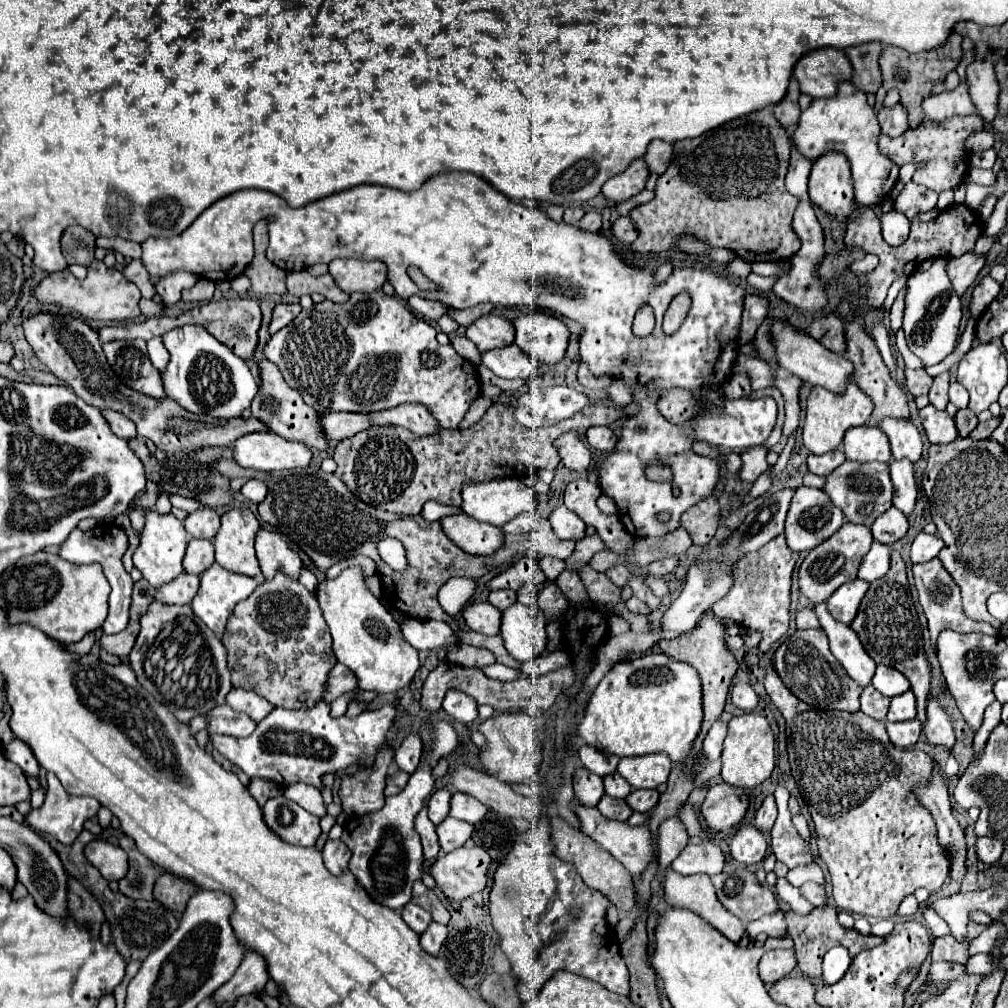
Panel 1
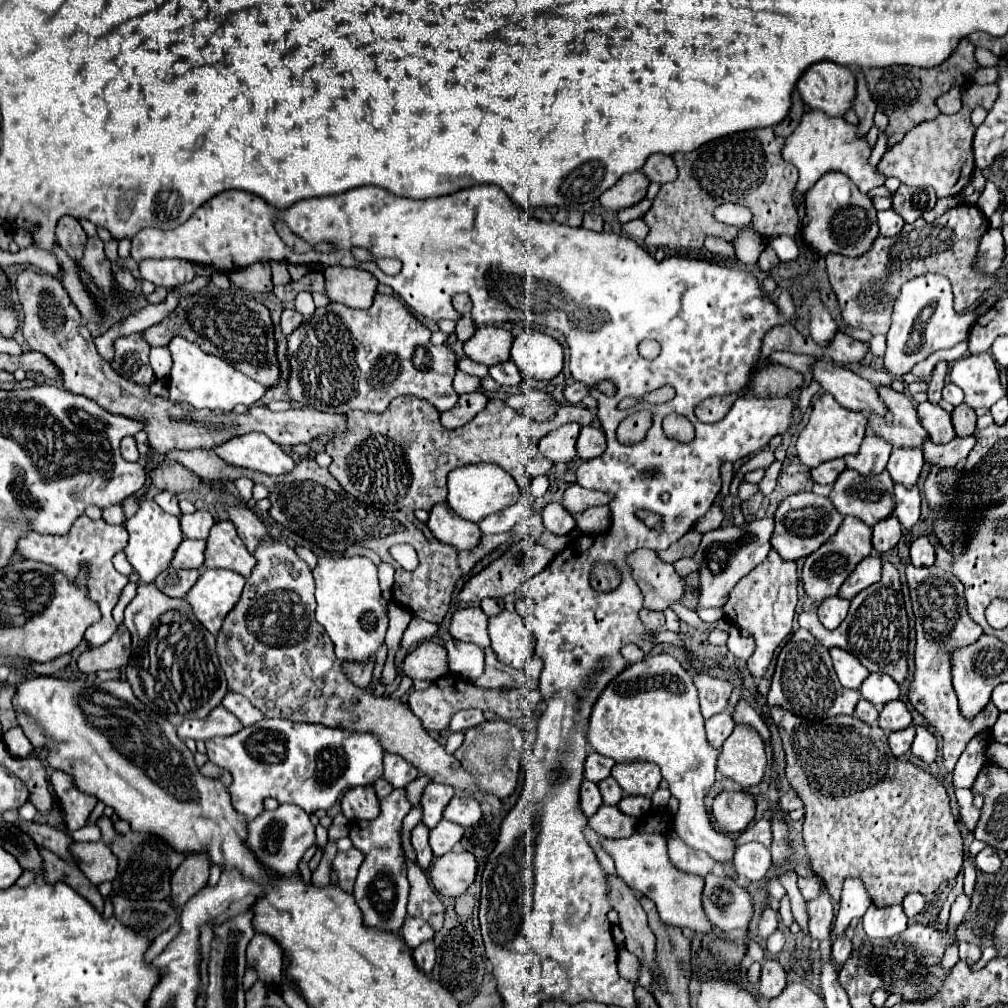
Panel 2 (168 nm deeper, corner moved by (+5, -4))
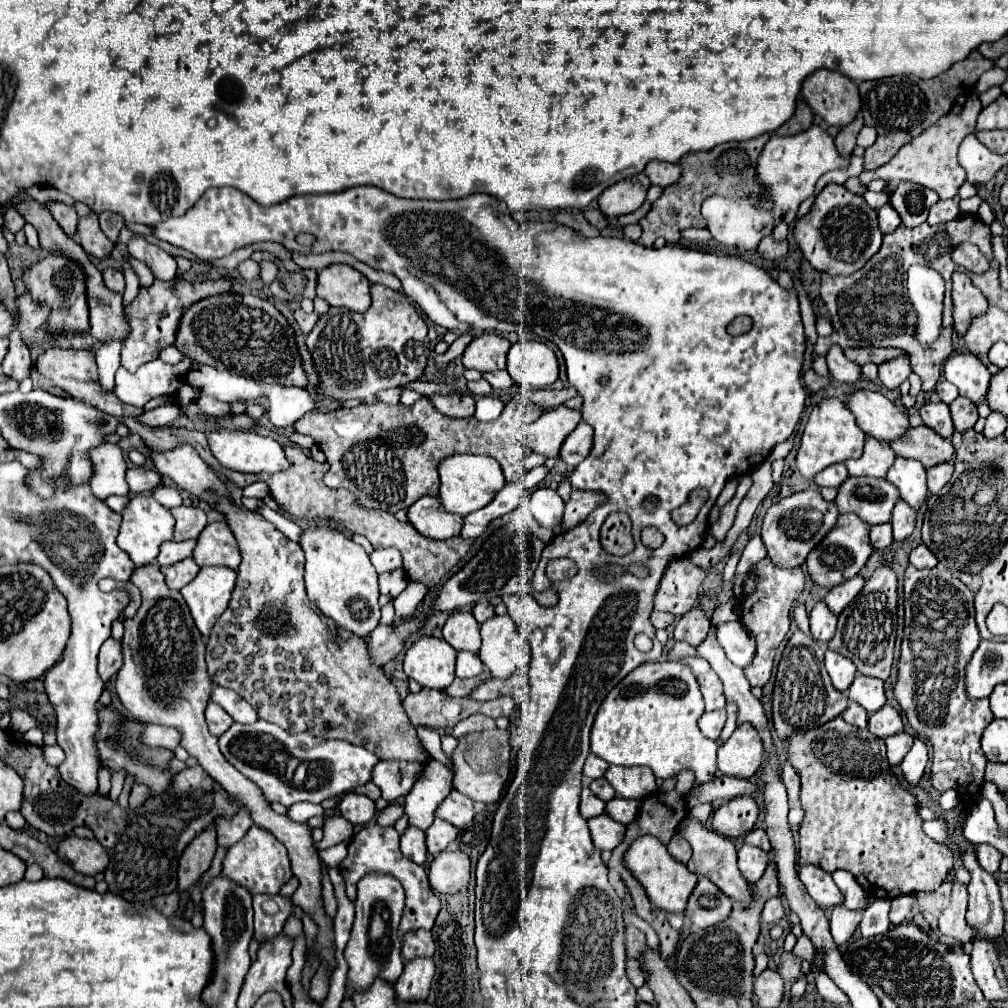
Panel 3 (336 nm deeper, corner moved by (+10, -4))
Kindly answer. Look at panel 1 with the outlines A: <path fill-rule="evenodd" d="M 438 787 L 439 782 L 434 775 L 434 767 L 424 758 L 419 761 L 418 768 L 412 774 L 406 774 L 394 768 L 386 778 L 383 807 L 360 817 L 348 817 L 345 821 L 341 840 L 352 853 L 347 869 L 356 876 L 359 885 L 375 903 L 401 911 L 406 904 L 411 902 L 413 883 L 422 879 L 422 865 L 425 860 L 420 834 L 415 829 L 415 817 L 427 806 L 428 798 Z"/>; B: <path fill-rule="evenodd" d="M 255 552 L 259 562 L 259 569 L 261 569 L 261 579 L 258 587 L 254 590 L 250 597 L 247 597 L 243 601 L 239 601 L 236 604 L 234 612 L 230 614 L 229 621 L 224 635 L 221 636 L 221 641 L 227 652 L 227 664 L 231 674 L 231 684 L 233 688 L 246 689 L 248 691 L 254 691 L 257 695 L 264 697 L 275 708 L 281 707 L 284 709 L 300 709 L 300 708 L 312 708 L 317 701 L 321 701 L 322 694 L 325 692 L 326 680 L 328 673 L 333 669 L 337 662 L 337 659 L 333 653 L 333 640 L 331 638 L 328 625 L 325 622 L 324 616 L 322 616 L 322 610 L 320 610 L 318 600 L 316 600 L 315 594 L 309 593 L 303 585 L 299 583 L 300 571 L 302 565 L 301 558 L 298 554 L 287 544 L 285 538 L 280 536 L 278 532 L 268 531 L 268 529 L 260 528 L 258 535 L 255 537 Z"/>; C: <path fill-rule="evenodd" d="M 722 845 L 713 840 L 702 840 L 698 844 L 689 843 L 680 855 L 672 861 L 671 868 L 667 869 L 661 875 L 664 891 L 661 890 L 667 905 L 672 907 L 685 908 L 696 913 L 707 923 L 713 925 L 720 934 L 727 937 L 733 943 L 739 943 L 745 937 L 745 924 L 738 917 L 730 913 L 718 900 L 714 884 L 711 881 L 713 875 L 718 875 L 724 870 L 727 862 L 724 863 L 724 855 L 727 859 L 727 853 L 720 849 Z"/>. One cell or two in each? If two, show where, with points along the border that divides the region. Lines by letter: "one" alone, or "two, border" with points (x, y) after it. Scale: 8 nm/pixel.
A: two, border (410, 774), (406, 784), (398, 792), (385, 797)
B: two, border (298, 580), (293, 580), (283, 572), (278, 572), (269, 580), (262, 581)
C: two, border (670, 868), (680, 874), (704, 873), (710, 878)

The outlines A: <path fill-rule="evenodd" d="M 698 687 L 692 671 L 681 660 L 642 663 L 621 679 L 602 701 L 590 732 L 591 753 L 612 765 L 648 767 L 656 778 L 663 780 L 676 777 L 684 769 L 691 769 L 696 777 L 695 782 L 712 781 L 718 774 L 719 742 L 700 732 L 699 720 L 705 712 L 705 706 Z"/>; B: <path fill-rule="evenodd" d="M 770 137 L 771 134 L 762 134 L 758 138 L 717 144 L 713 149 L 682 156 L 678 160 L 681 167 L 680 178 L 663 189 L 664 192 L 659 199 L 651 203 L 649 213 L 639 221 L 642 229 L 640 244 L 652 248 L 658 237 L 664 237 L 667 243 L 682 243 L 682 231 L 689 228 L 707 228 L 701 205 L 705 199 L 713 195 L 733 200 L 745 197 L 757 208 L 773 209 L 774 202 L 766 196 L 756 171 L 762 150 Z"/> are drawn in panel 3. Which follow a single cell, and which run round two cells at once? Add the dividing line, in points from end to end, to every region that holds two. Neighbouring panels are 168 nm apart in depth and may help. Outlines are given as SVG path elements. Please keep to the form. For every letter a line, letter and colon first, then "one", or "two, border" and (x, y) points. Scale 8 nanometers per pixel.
A: one
B: one

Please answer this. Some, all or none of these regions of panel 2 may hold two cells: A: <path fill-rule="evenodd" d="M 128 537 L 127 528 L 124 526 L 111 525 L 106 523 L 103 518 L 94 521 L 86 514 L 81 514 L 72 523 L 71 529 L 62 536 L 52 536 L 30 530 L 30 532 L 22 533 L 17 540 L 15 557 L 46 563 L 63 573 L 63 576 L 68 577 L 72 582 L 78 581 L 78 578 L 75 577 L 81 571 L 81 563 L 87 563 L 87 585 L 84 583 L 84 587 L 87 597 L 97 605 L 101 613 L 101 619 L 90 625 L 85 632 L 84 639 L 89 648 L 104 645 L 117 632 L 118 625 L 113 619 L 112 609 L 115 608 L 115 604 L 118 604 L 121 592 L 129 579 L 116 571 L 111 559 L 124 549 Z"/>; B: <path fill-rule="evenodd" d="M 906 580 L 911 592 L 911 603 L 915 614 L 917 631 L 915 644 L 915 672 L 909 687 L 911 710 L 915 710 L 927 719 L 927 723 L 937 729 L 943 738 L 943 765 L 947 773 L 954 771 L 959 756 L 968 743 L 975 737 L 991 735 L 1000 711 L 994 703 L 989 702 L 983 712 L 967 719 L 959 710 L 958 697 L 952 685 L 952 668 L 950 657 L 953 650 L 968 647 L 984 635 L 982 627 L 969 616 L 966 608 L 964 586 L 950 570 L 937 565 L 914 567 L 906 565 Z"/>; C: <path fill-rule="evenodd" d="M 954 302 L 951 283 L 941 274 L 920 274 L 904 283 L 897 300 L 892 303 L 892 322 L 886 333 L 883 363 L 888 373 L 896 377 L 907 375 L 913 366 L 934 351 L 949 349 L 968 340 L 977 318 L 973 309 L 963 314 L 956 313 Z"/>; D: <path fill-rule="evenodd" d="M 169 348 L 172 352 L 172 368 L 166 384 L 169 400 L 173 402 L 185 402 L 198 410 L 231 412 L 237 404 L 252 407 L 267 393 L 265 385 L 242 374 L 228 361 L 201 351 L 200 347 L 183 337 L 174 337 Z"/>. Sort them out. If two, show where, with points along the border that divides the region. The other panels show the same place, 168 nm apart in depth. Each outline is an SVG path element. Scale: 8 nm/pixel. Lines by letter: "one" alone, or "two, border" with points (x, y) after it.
A: one
B: one
C: one
D: one

